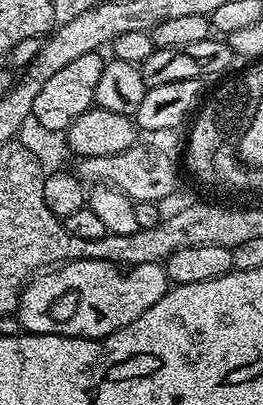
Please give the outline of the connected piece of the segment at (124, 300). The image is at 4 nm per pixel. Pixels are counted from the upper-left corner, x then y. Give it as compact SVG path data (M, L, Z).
M69 261L50 271L40 272L23 286L19 297L17 318L29 333L56 333L62 337L93 337L102 339L113 331L133 323L169 288L167 271L162 264L141 263L130 267L120 267L111 261Z

